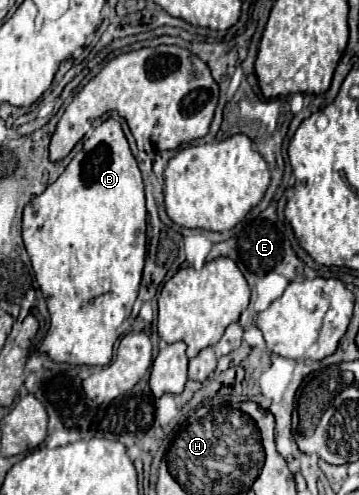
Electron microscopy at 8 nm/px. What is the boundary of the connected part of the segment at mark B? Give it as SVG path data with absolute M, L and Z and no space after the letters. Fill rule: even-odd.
M108 118L84 142L66 170L22 212L22 238L38 286L48 304L50 330L40 346L54 362L108 366L118 328L132 312L146 260L146 198L136 158L118 120Z

